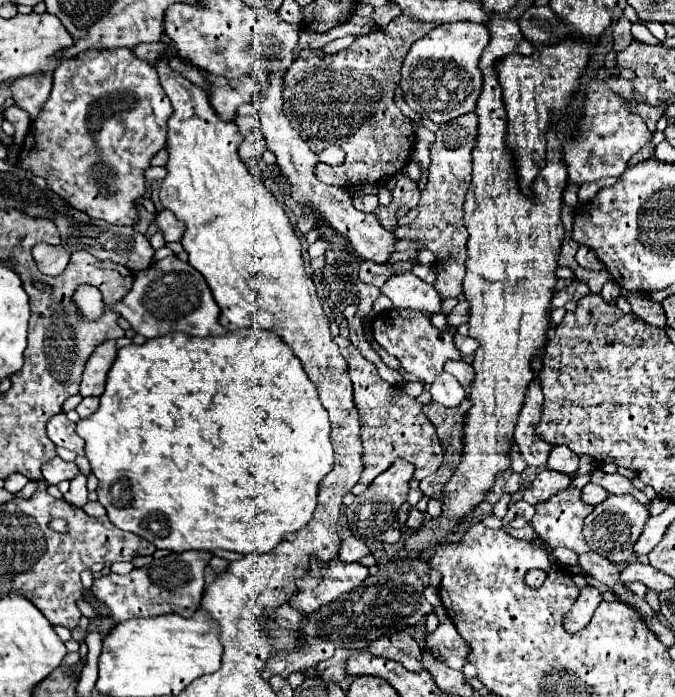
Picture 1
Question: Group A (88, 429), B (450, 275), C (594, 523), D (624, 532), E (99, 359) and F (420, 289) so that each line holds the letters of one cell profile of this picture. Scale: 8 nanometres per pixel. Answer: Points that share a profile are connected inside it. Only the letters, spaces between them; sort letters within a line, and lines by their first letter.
A
B
C D
E
F

